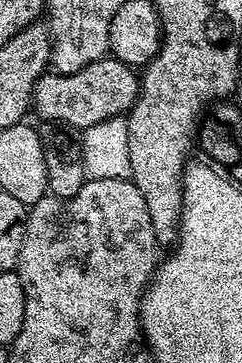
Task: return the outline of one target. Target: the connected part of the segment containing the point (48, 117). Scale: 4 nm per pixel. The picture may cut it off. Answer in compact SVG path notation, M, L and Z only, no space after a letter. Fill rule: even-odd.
M106 55L95 63L87 63L87 67L74 73L46 71L37 80L31 109L45 123L56 123L73 131L84 131L95 127L95 123L128 114L138 92L138 74L118 57Z

